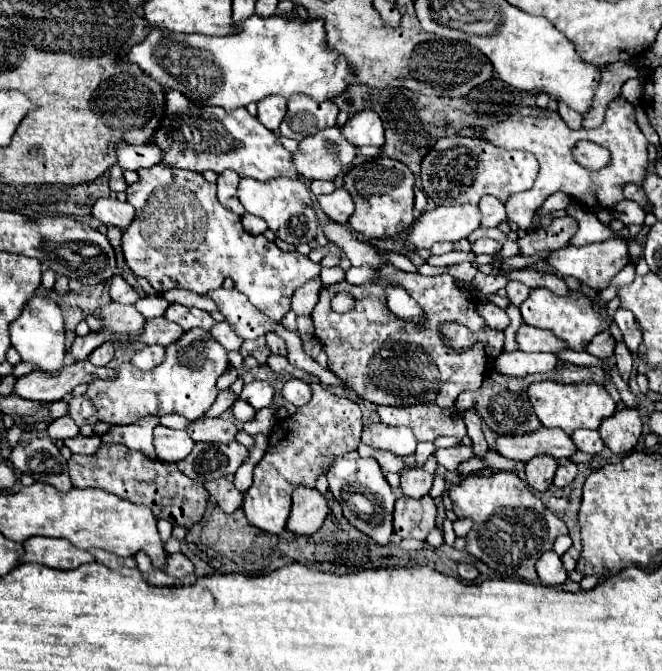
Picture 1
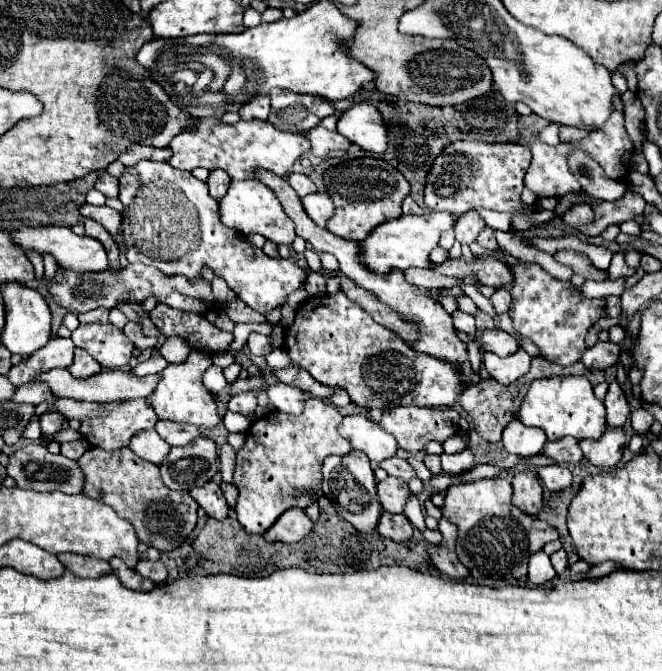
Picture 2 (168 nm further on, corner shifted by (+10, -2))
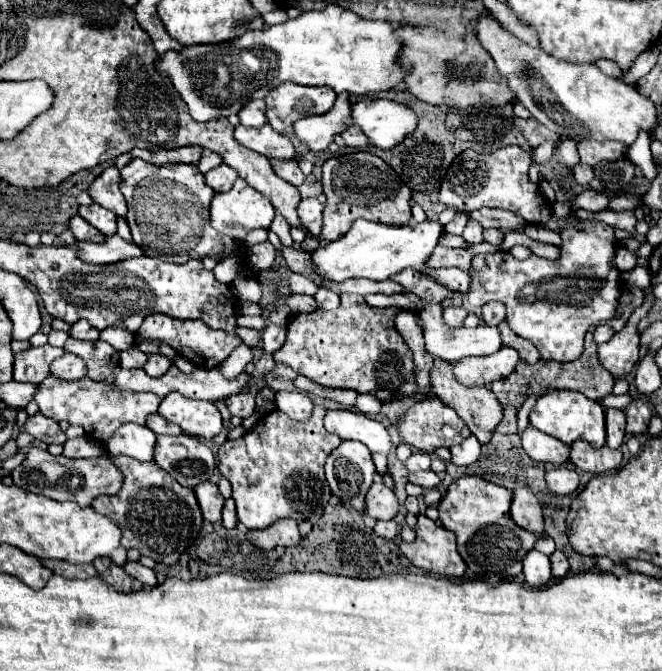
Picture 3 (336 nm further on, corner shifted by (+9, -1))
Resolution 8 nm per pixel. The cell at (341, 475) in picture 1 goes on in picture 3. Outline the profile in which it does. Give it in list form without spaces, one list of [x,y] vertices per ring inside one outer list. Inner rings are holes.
[[[341,441],[327,457],[325,475],[333,495],[349,501],[355,509],[363,509],[365,493],[375,479],[371,451],[359,441]]]

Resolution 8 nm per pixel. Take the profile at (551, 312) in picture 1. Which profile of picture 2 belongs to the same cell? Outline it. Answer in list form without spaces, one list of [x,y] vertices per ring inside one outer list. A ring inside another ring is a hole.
[[[520,262],[512,266],[514,282],[508,286],[512,294],[510,318],[514,322],[516,332],[528,336],[542,352],[542,356],[550,362],[570,366],[580,360],[582,348],[586,348],[584,340],[592,324],[604,316],[602,306],[604,300],[584,298],[570,282],[560,282],[546,274],[538,264]]]

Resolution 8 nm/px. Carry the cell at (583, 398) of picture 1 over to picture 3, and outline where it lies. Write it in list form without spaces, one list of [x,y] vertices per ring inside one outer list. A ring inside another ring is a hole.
[[[559,389],[559,391],[553,391],[553,393],[539,397],[535,409],[529,415],[529,421],[539,431],[543,431],[543,433],[567,443],[567,445],[571,445],[577,439],[585,439],[593,447],[605,445],[605,409],[597,401],[585,397],[579,391]]]

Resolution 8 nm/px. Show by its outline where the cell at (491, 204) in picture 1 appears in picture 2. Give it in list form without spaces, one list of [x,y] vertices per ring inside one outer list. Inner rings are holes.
[[[470,210],[462,216],[458,216],[454,232],[456,232],[456,240],[460,244],[472,244],[476,240],[476,236],[486,228],[484,220],[480,218],[480,214],[476,210]]]

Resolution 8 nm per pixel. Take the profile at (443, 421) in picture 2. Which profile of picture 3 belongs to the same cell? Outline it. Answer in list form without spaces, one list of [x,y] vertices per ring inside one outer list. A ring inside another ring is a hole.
[[[429,395],[417,403],[413,403],[405,415],[403,421],[397,425],[403,441],[407,445],[413,445],[419,451],[427,451],[433,453],[437,447],[453,447],[459,445],[463,439],[467,439],[471,435],[471,431],[467,429],[467,425],[463,423],[463,419],[455,413],[455,409],[451,409],[449,405],[445,405],[437,395]]]

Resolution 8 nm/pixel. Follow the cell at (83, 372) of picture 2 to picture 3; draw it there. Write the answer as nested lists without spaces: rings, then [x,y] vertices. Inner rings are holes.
[[[65,353],[63,357],[55,359],[55,363],[51,363],[51,375],[55,375],[57,379],[65,379],[65,381],[83,379],[85,377],[85,363],[77,355]]]

